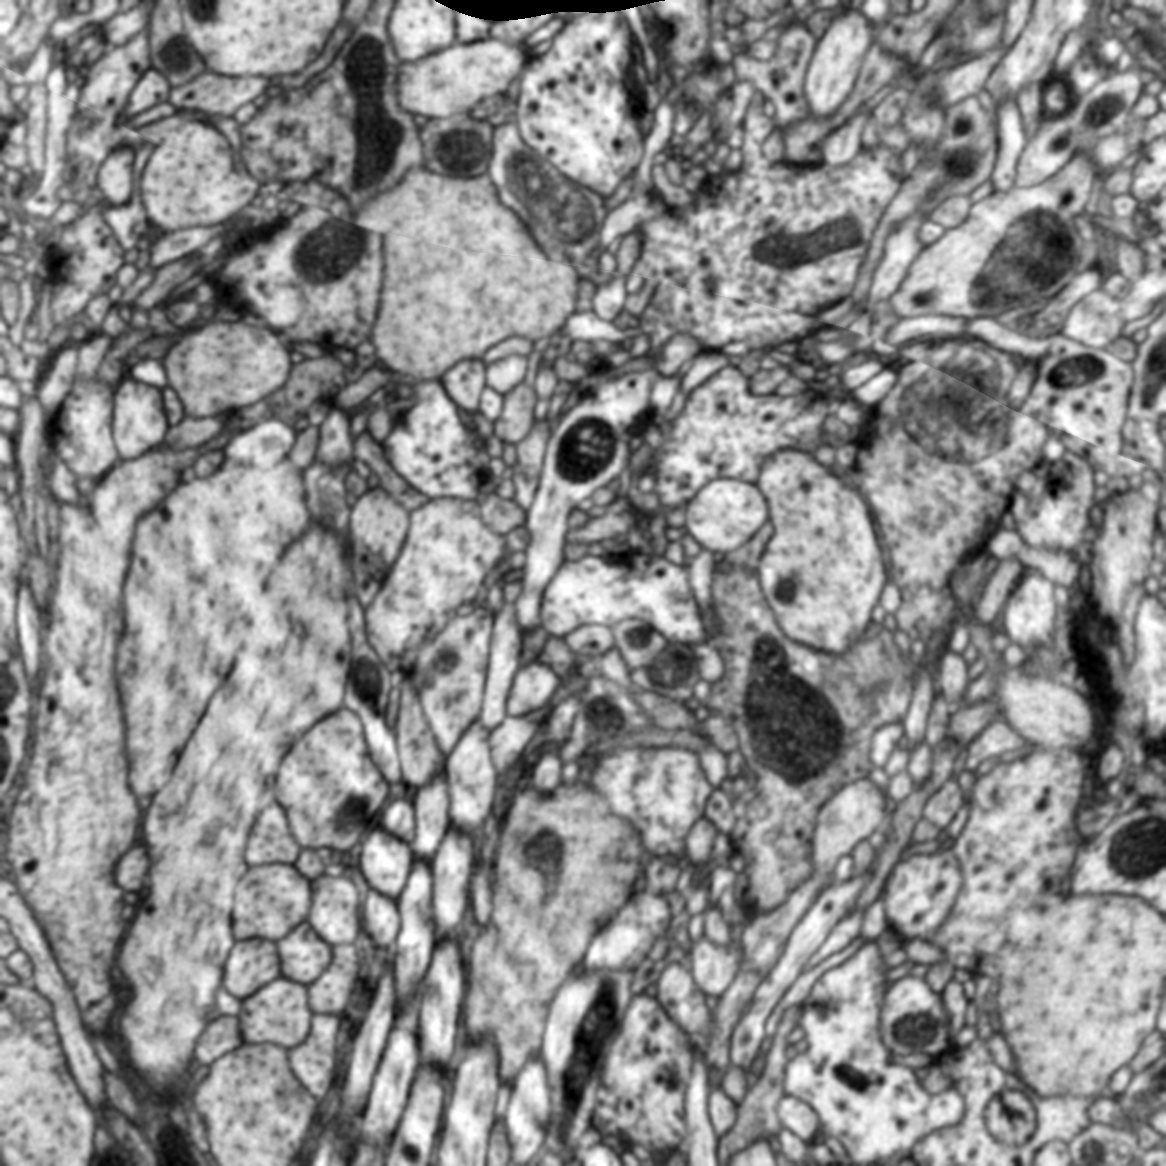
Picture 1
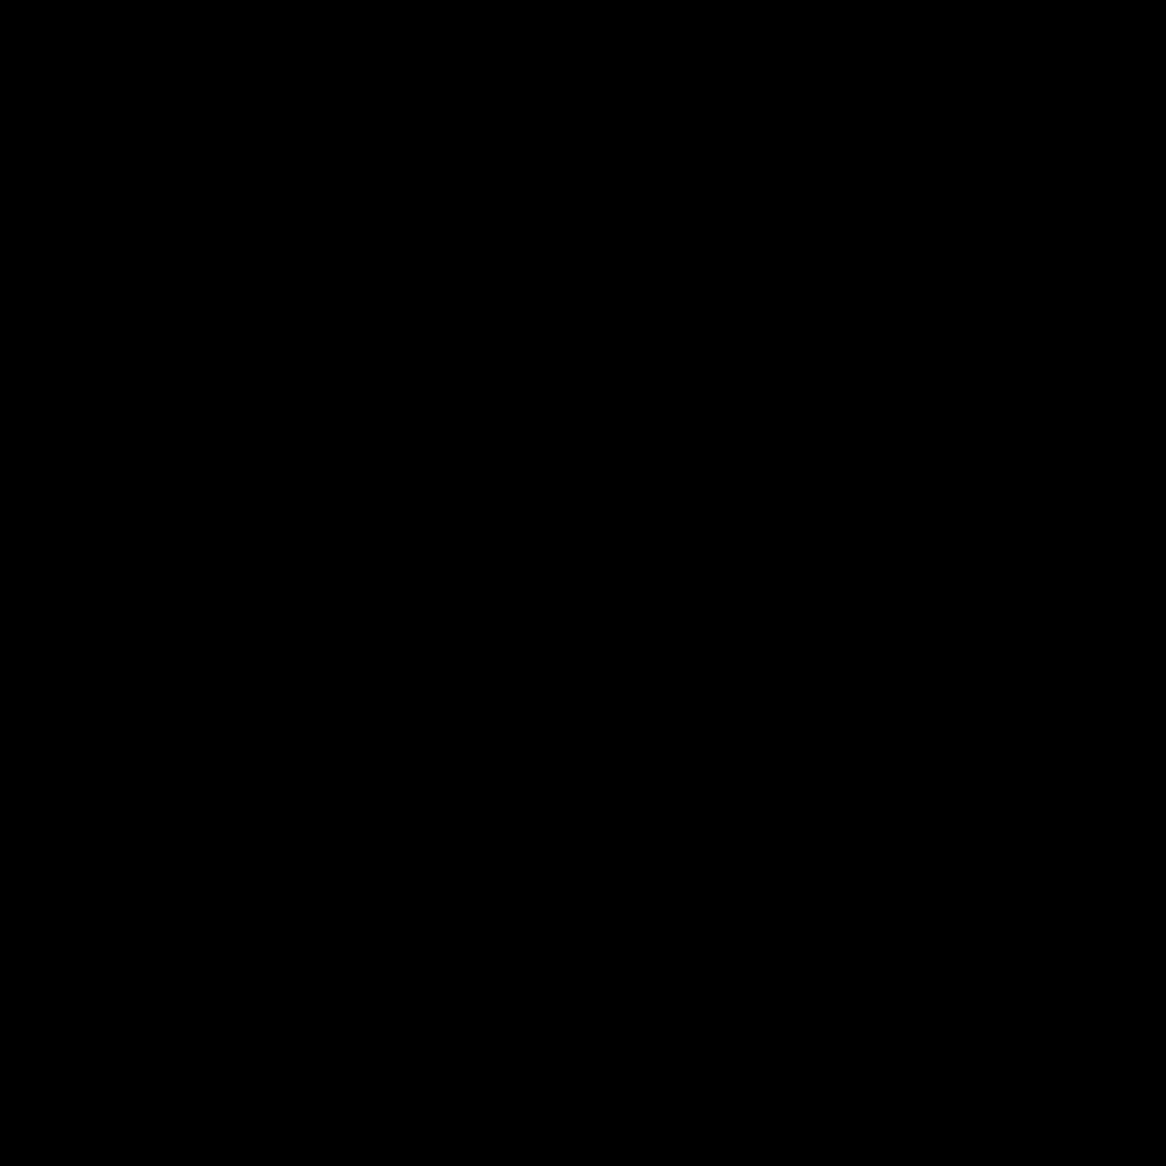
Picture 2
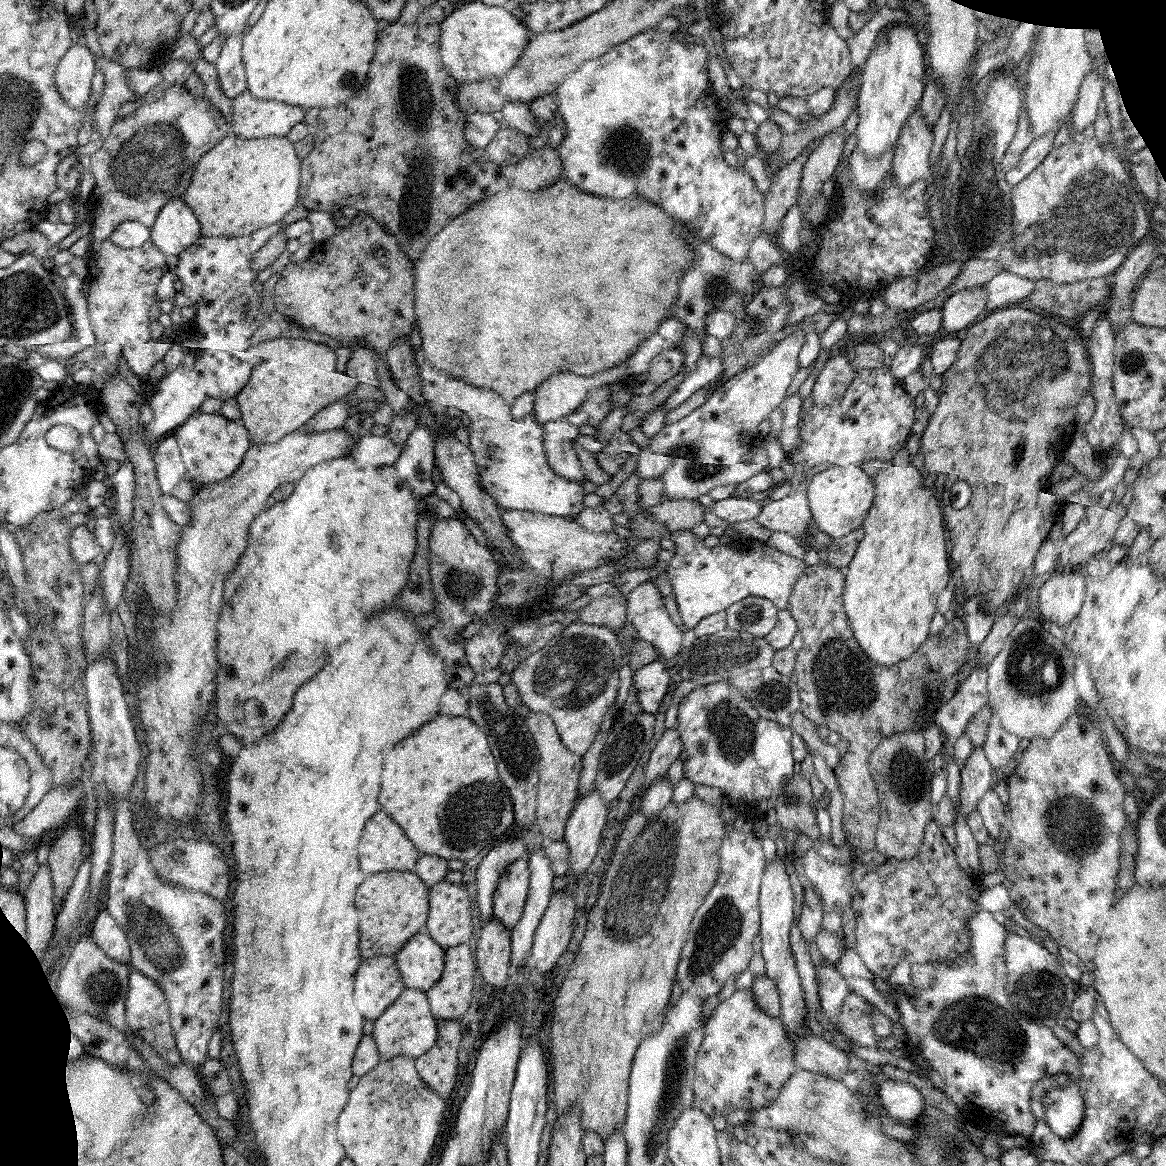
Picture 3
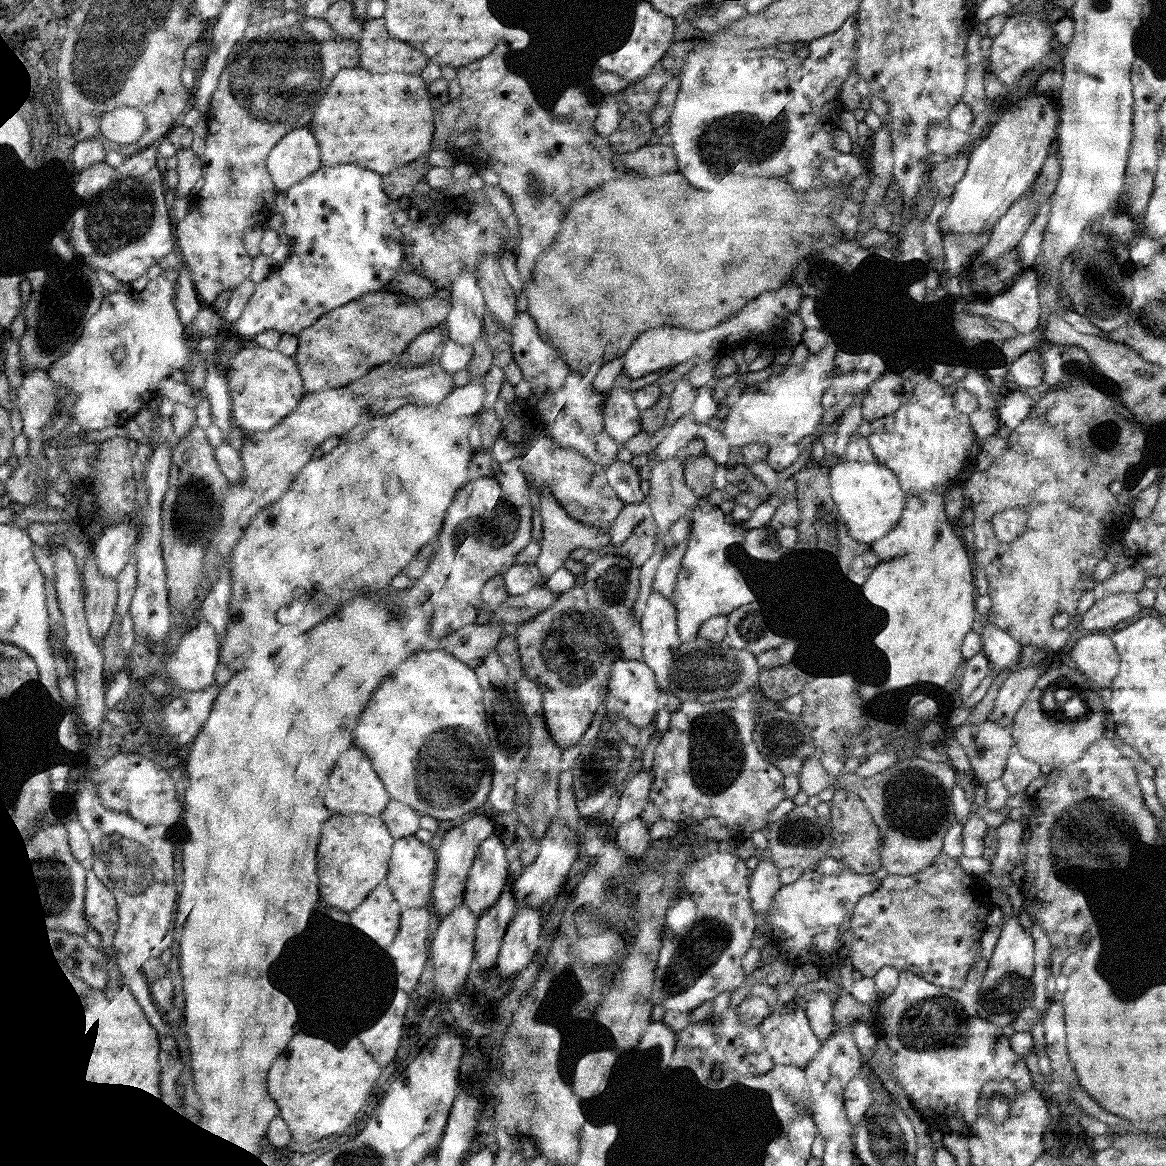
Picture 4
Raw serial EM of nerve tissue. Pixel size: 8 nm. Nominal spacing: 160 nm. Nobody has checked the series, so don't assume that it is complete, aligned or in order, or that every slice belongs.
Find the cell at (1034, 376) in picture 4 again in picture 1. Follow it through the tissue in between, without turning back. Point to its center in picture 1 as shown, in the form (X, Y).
(907, 329)

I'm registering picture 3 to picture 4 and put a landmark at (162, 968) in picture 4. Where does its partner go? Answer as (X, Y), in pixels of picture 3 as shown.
(211, 1071)

